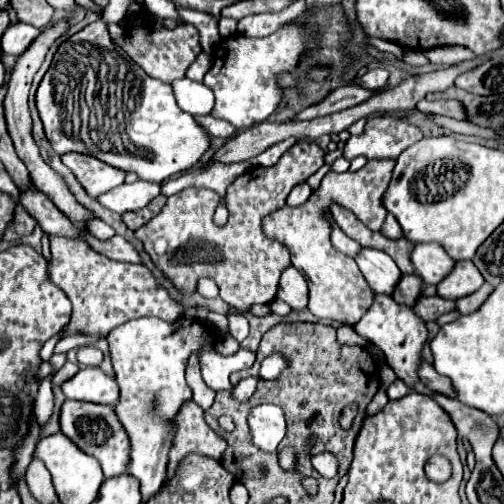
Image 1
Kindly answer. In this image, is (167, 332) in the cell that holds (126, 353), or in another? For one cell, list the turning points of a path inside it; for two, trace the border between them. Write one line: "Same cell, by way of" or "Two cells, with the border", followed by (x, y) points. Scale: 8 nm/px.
Same cell, by way of (136, 345)

